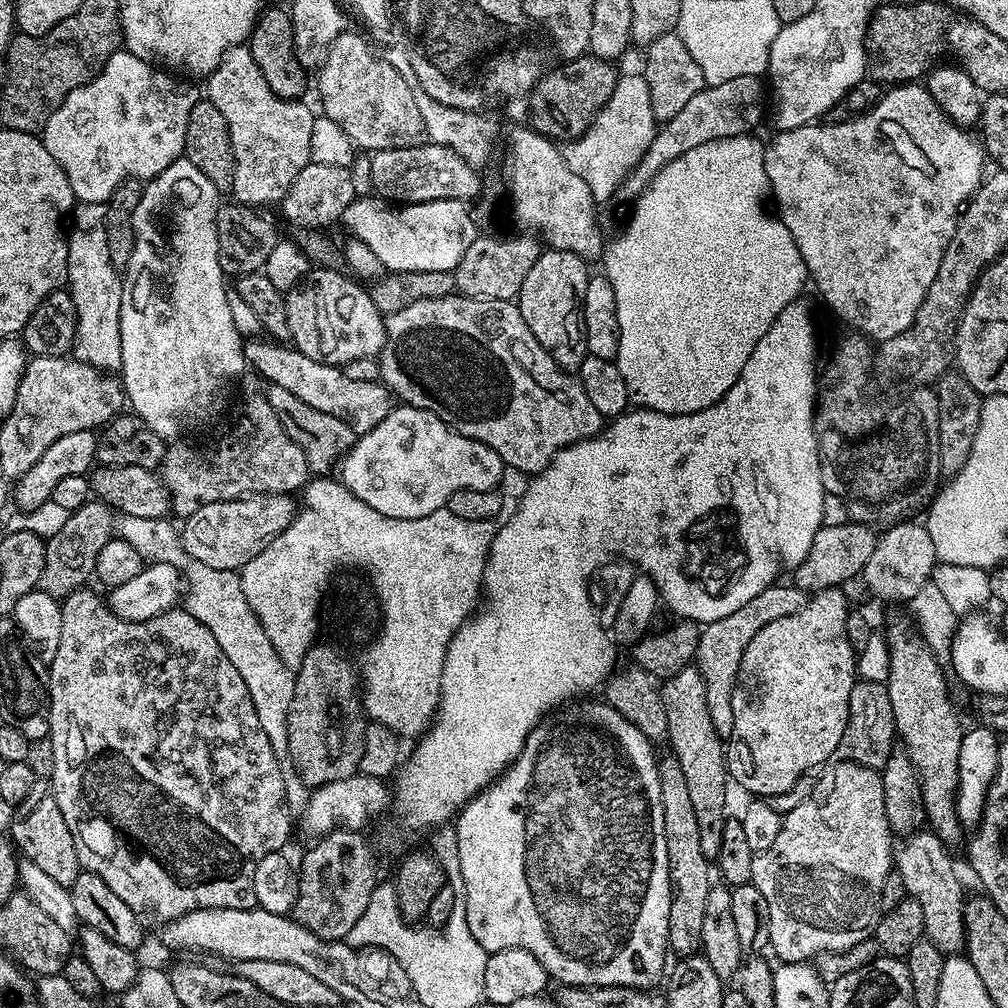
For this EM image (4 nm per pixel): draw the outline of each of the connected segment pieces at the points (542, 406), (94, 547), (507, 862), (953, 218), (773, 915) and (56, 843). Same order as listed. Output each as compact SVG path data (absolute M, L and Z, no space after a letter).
M453 294L442 298L426 298L422 302L412 302L410 306L404 306L402 310L386 317L384 345L378 359L380 380L397 401L426 410L430 414L442 418L442 422L446 422L458 434L462 434L466 438L474 438L478 442L490 446L490 450L494 450L494 454L498 454L498 458L502 458L502 462L509 469L517 468L520 472L528 472L527 474L538 473L547 464L551 464L554 457L564 448L577 444L579 440L599 436L606 424L606 418L602 414L598 414L598 409L592 405L590 398L586 398L586 390L580 385L579 379L573 373L558 367L554 358L550 358L550 354L546 354L546 350L542 350L538 338L534 338L534 334L530 334L530 326L526 326L519 307L511 300L479 300Z
M92 498L78 510L70 512L46 540L46 566L42 570L40 588L52 596L63 598L85 587L93 579L98 554L106 542L114 538L114 512L103 501Z
M580 698L575 702L565 703L563 706L555 709L551 714L544 717L532 733L526 738L523 750L518 753L515 760L478 795L472 797L463 808L460 809L454 820L454 829L457 836L458 856L461 858L462 879L466 886L466 922L470 922L470 934L474 934L474 938L478 938L478 942L484 948L495 950L498 948L525 948L530 950L530 954L534 954L534 958L538 958L538 962L542 962L544 969L548 971L549 977L553 981L559 982L564 986L573 988L601 988L602 986L614 986L615 984L623 984L626 988L646 988L655 989L656 984L661 983L662 977L666 972L666 964L664 968L664 955L669 955L668 947L668 923L670 922L670 898L672 897L672 883L670 882L670 870L668 869L668 855L666 854L666 834L664 833L664 823L662 822L662 790L658 786L658 770L656 769L657 753L652 753L654 748L653 741L644 737L642 730L638 730L638 726L634 726L634 722L626 722L626 718L618 710L614 710L614 706L610 706L603 699L588 700L592 698Z
M905 82L889 87L868 111L854 115L851 119L838 121L836 124L813 122L789 132L777 131L776 137L765 143L764 165L770 196L771 199L776 199L775 211L778 213L778 219L785 224L786 230L790 230L790 238L794 238L802 261L806 262L811 283L816 283L816 288L820 291L821 298L828 303L829 310L838 319L853 324L857 333L866 334L869 341L883 342L894 338L916 321L918 306L922 306L922 298L926 298L926 290L930 290L930 282L934 282L934 274L938 274L938 266L942 266L942 254L956 229L958 213L972 199L980 181L986 175L986 149L977 137L975 140L971 136L972 134L969 129L961 128L952 121L938 107L927 87L916 82Z
M837 763L832 772L832 785L828 792L820 797L809 798L796 806L794 810L782 816L778 838L766 851L755 853L752 857L752 885L762 890L762 898L766 898L766 907L770 909L770 926L768 927L768 942L771 951L776 951L777 961L785 964L803 964L811 961L823 952L841 952L850 950L850 946L858 946L858 942L869 939L870 933L880 921L882 909L882 886L886 886L886 878L894 870L894 833L886 818L886 802L882 794L882 778L880 772L874 768L851 763Z
M36 779L34 786L30 786L30 794L26 794L26 798L22 798L22 802L15 805L13 812L16 812L12 816L12 832L10 831L13 845L27 860L37 864L49 878L54 878L54 882L58 882L63 888L71 889L74 878L78 878L82 869L78 862L78 850L74 850L74 834L70 826L66 826L62 810L58 810L58 798L54 798L51 783L47 779Z

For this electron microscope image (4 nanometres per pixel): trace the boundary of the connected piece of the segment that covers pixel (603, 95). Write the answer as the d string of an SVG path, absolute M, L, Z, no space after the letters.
M585 54L577 60L561 63L561 68L553 67L545 74L526 97L528 120L533 132L541 132L553 142L571 142L583 134L592 120L606 106L614 94L618 79L613 65L597 56Z

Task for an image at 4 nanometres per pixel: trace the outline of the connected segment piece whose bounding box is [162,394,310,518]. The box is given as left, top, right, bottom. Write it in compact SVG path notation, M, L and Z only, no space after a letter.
M267 395L252 396L244 404L244 409L240 412L240 421L232 428L232 433L221 442L217 448L199 448L196 444L180 444L184 442L172 442L167 445L164 453L164 463L162 465L162 479L164 485L168 487L168 493L172 495L172 512L180 515L180 518L187 518L194 514L194 510L198 510L202 506L206 506L210 502L222 502L223 500L236 500L240 496L249 494L259 494L261 492L282 492L285 494L296 494L303 489L304 485L310 479L308 463L306 462L306 454L302 454L302 450L298 446L298 442L294 442L290 438L290 434L286 434L286 430L282 426L282 422L278 418L278 414L274 410L274 406L270 406Z

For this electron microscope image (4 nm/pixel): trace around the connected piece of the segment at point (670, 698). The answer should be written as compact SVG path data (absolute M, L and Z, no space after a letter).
M689 666L678 674L667 677L660 684L662 706L666 710L668 723L667 747L671 755L678 758L682 774L686 777L686 787L698 817L698 834L702 837L702 854L708 861L715 861L722 846L722 830L728 821L728 757L725 741L714 728L714 718L710 716L710 706L706 704L706 682L699 668Z

